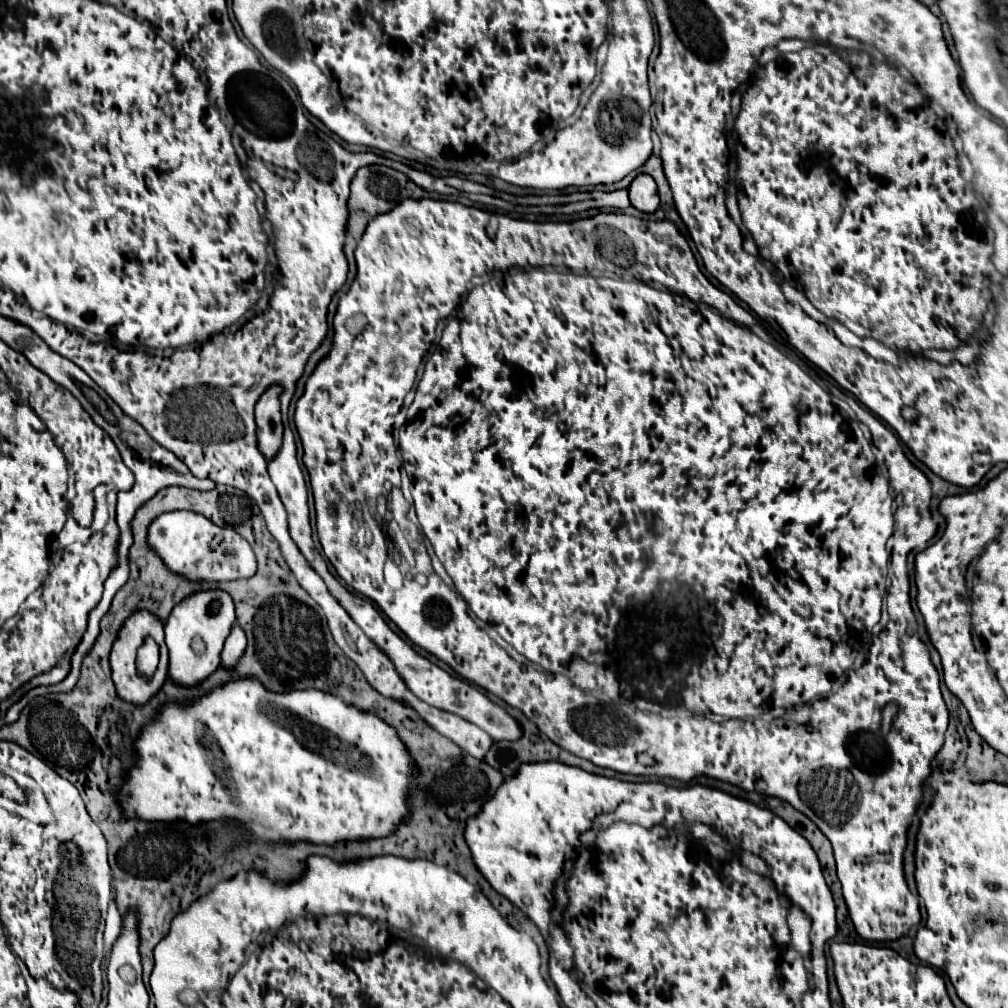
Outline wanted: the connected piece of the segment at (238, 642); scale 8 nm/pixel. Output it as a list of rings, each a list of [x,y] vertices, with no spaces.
[[[235,625],[233,631],[231,631],[231,635],[227,637],[225,649],[223,649],[223,653],[221,653],[221,663],[223,663],[223,667],[225,667],[227,671],[233,671],[233,669],[237,667],[237,661],[239,661],[239,657],[243,655],[245,645],[247,645],[245,633],[241,631],[239,625]]]

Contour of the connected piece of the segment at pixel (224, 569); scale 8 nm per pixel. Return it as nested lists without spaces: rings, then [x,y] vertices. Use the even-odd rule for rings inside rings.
[[[171,511],[153,519],[147,533],[147,545],[173,575],[193,583],[235,581],[241,577],[253,577],[257,571],[253,549],[241,535],[233,529],[213,525],[209,519],[193,511]]]

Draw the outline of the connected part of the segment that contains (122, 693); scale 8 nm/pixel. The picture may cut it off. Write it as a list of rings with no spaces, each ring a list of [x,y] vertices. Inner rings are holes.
[[[141,611],[141,615],[131,615],[125,621],[125,627],[121,627],[121,635],[117,637],[117,643],[113,643],[113,651],[111,651],[111,669],[113,669],[113,683],[117,689],[119,699],[131,703],[131,705],[147,705],[151,701],[151,697],[157,695],[157,691],[163,687],[163,683],[167,681],[167,647],[163,641],[163,623],[157,623],[157,619],[153,619],[151,615],[145,615],[145,611]],[[151,637],[155,639],[155,643],[159,645],[159,667],[157,673],[153,677],[151,683],[147,683],[141,675],[137,675],[135,671],[135,657],[137,657],[137,649],[143,645],[143,641]]]

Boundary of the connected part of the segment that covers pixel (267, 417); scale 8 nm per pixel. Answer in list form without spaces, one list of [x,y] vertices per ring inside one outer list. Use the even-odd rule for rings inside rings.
[[[271,387],[255,405],[255,423],[257,423],[257,447],[271,461],[281,449],[283,441],[283,423],[279,413],[279,387]]]

